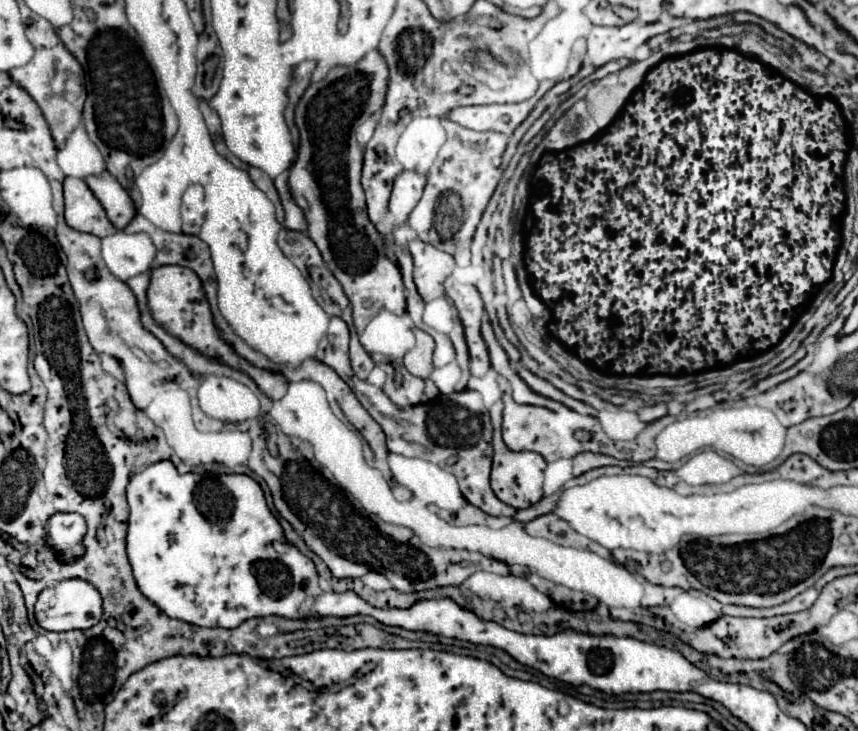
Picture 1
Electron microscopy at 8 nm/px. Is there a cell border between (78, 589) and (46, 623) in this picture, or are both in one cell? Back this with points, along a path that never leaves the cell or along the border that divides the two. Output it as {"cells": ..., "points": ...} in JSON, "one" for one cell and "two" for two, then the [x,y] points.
{"cells":"one","points":[[79,615]]}

